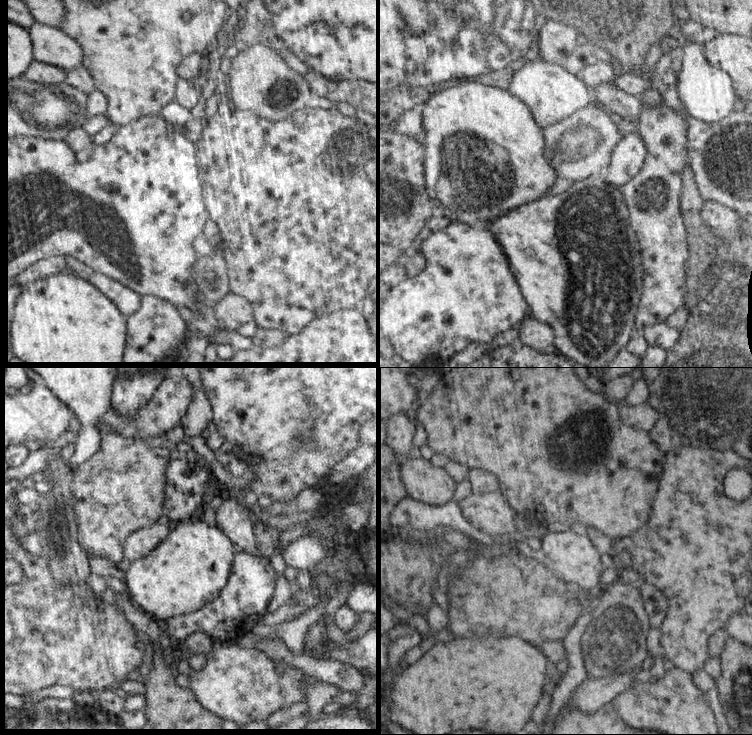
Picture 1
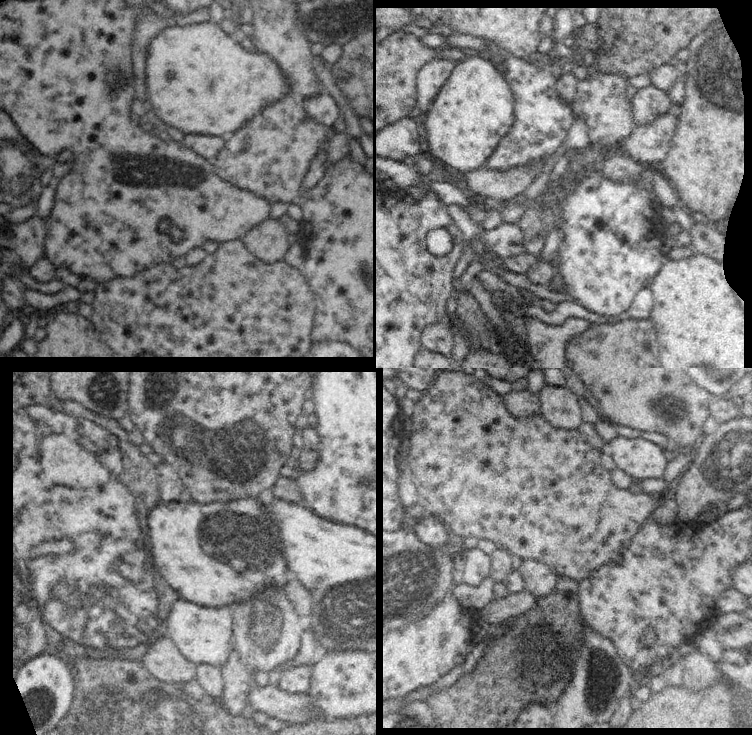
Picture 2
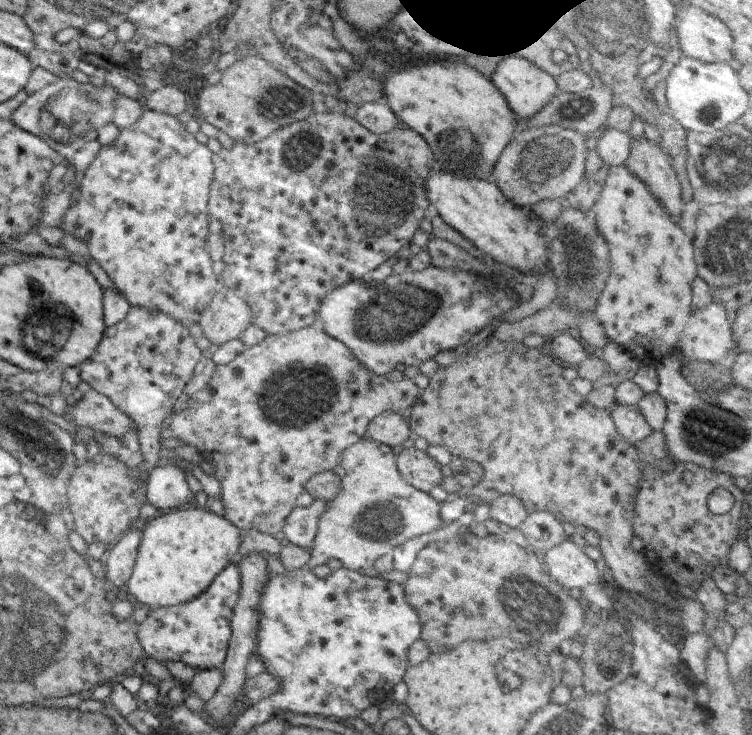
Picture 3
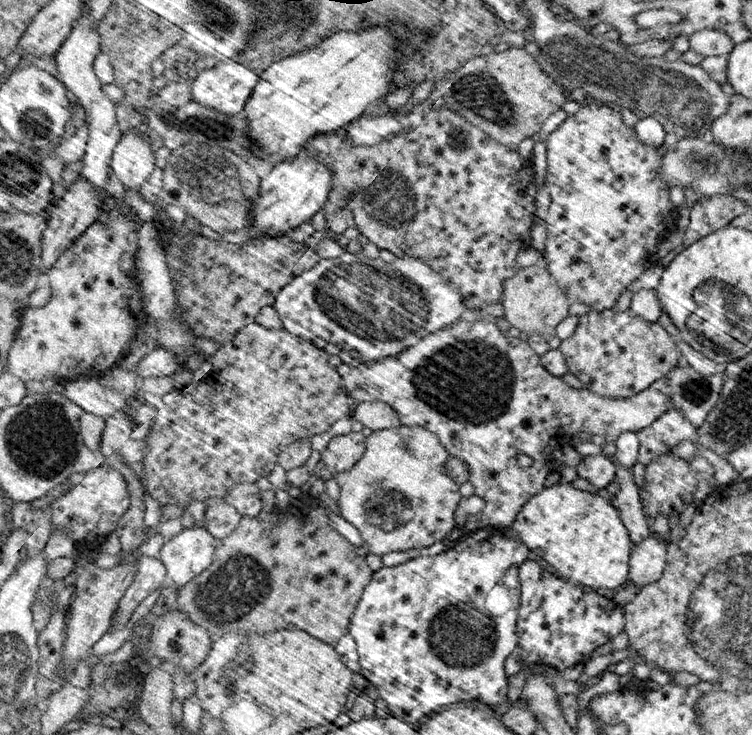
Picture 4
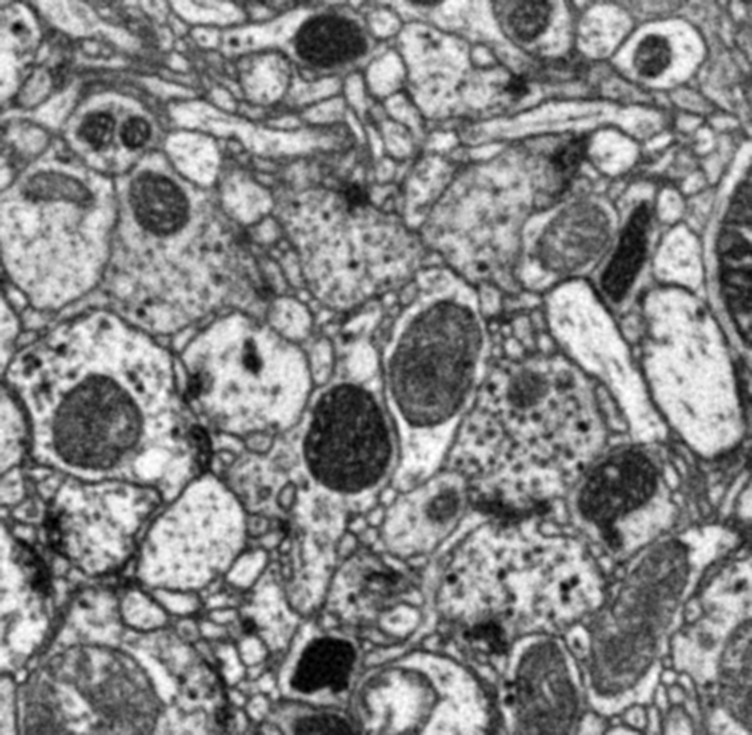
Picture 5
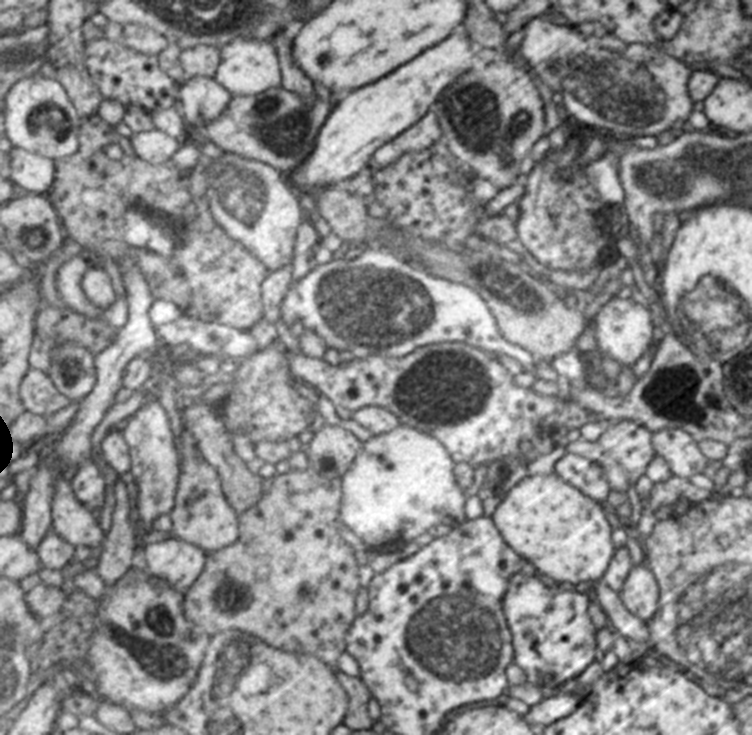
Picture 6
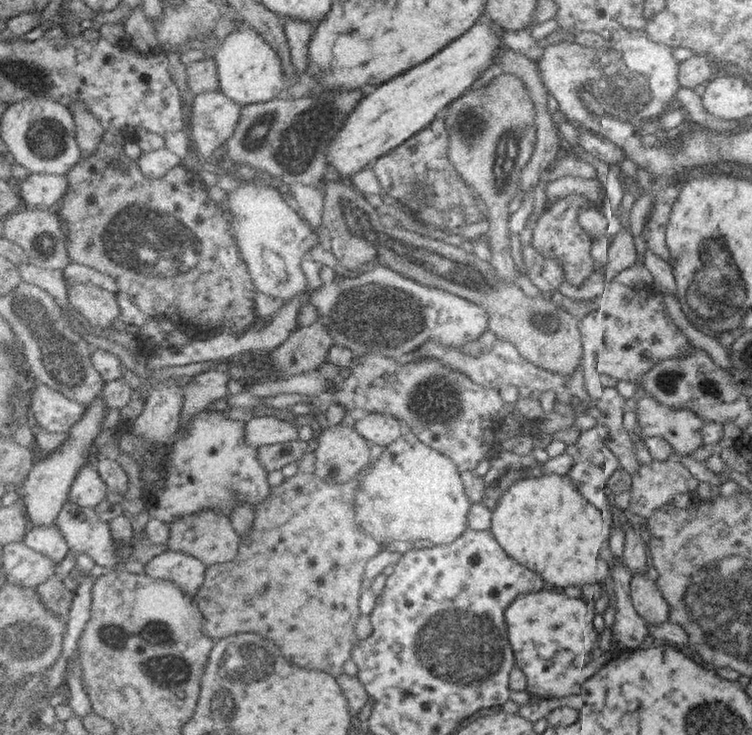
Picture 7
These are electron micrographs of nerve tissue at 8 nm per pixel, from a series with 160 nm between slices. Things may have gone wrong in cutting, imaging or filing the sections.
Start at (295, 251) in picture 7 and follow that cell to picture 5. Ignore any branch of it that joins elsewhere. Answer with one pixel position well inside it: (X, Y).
(568, 240)

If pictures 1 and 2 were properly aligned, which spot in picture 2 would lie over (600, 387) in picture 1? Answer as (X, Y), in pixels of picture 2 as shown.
(492, 553)

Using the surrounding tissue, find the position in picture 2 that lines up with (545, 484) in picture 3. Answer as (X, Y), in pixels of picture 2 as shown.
(558, 467)

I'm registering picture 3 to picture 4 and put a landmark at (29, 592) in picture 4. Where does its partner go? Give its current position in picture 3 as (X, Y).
(732, 602)

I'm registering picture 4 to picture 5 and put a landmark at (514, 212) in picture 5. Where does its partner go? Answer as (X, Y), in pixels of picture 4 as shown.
(200, 252)

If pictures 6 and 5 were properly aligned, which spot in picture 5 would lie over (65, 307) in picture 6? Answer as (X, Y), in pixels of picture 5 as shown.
(460, 62)

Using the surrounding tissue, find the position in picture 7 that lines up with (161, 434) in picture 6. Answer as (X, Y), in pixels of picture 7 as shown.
(161, 447)

